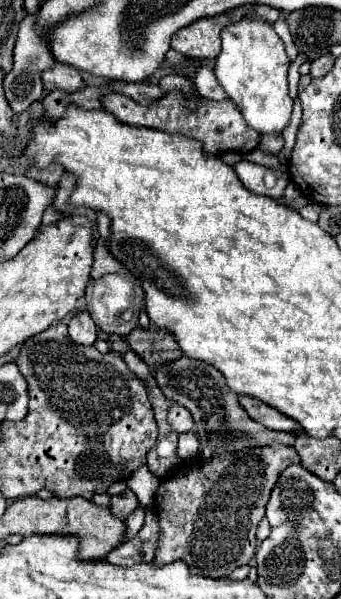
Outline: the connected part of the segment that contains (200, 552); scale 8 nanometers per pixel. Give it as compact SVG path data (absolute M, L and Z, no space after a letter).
M269 445L215 455L203 467L189 469L183 465L173 477L163 479L153 505L161 527L153 565L185 561L195 575L223 579L239 565L249 563L257 547L255 531L265 517L265 505L279 471L297 461L295 449Z

